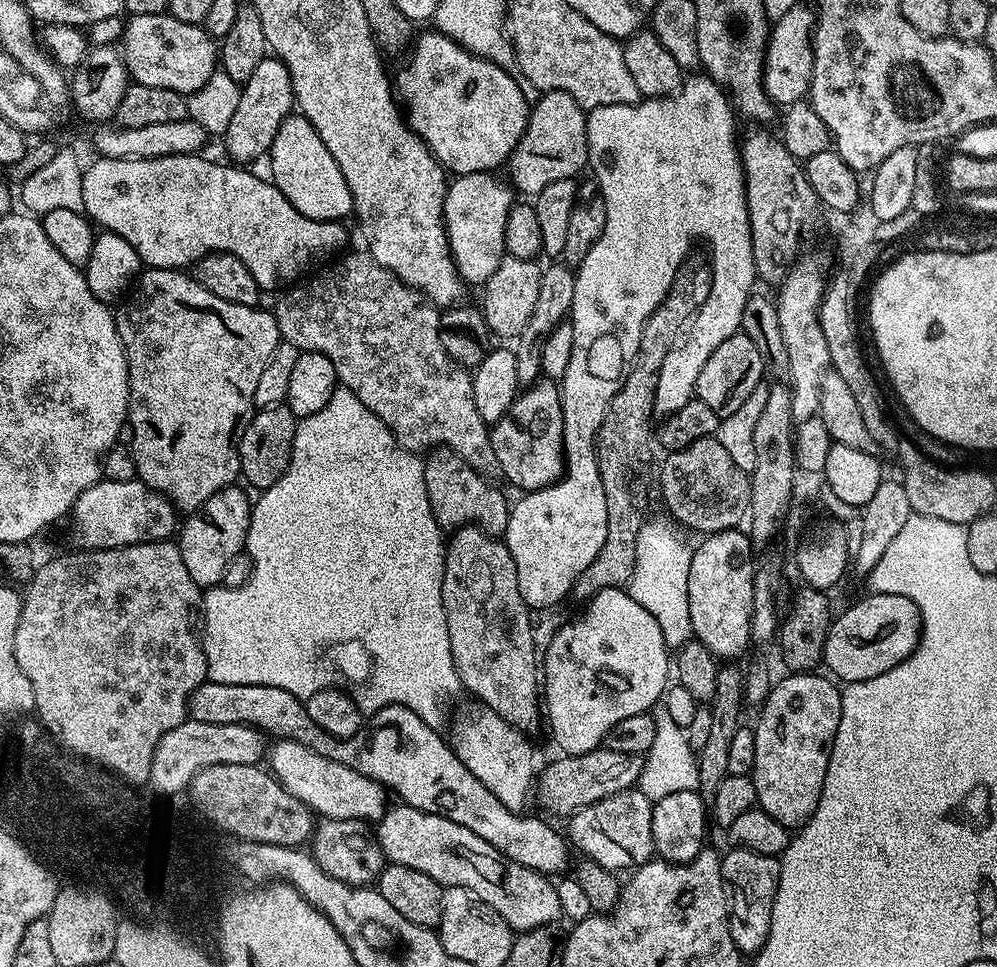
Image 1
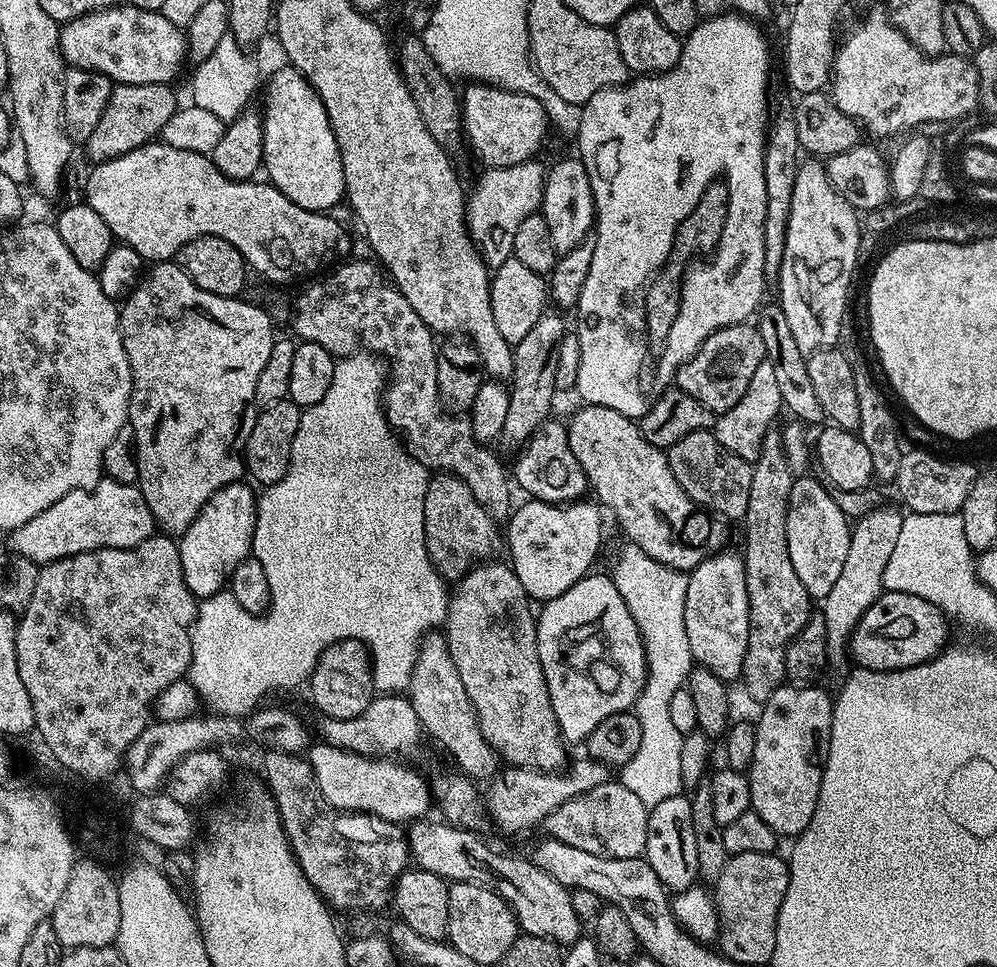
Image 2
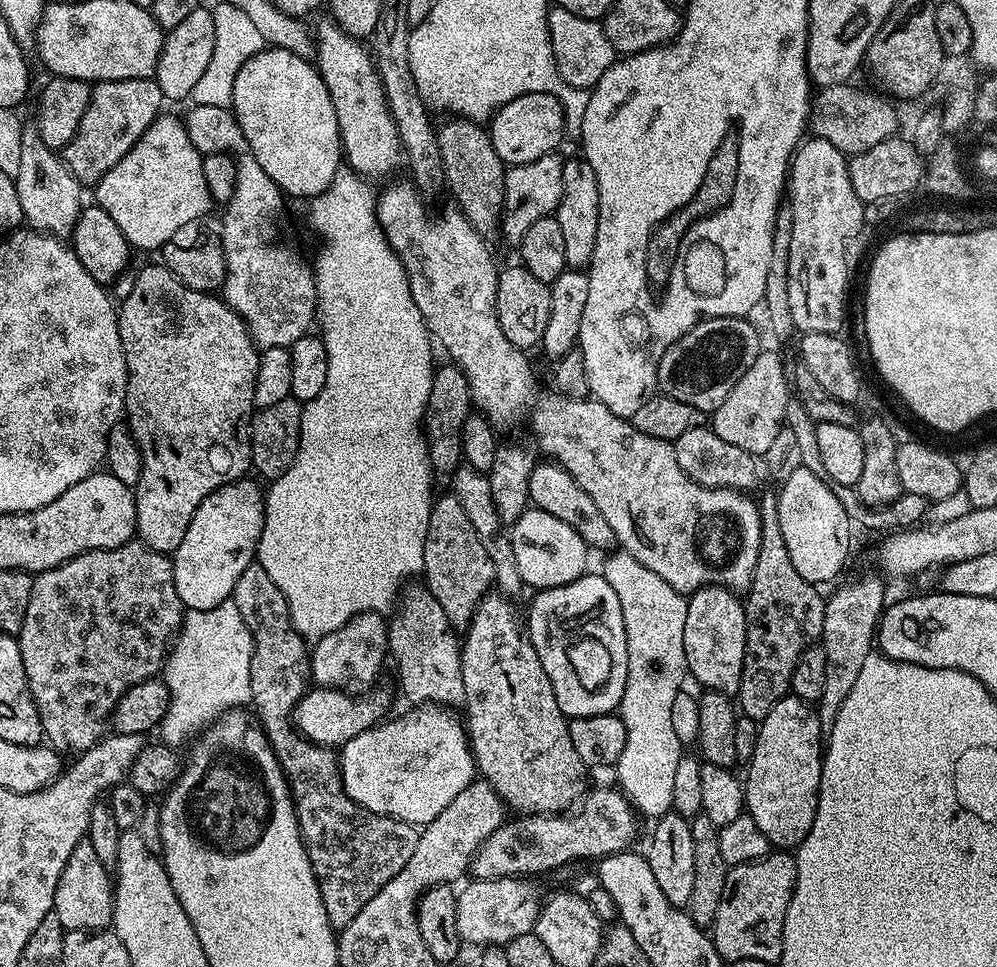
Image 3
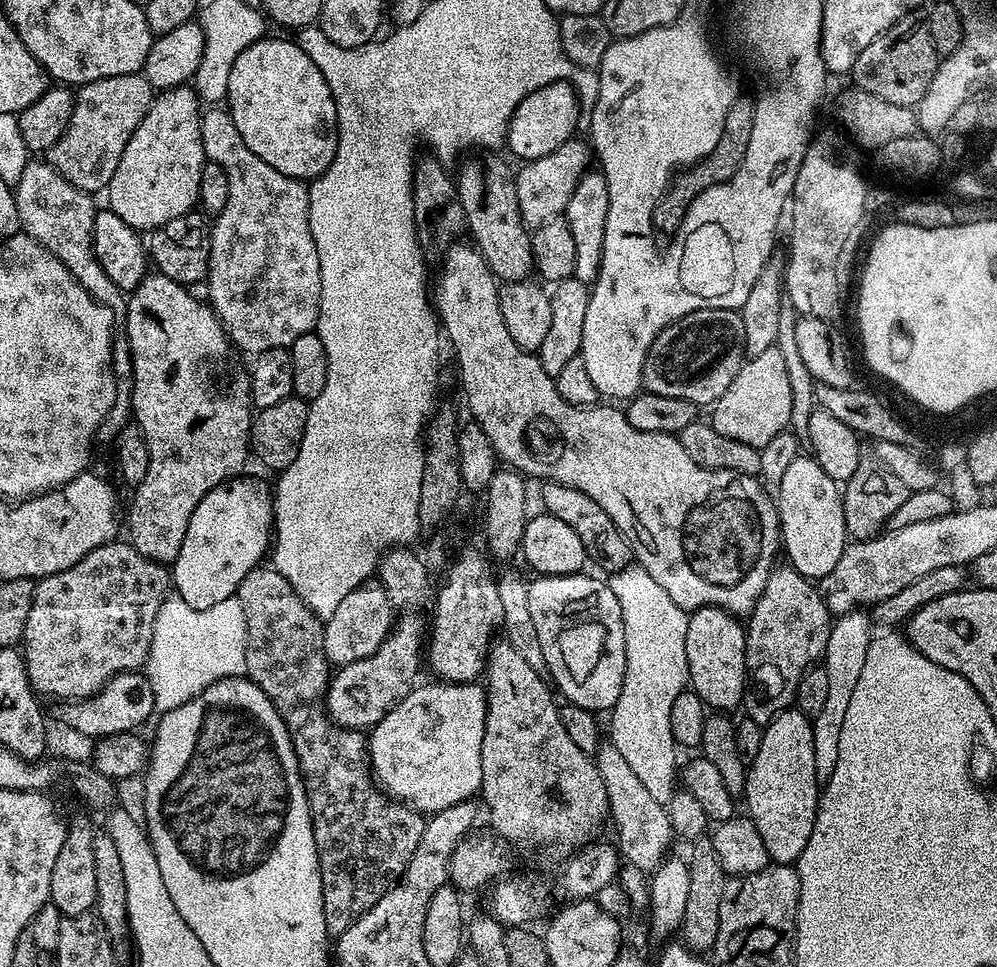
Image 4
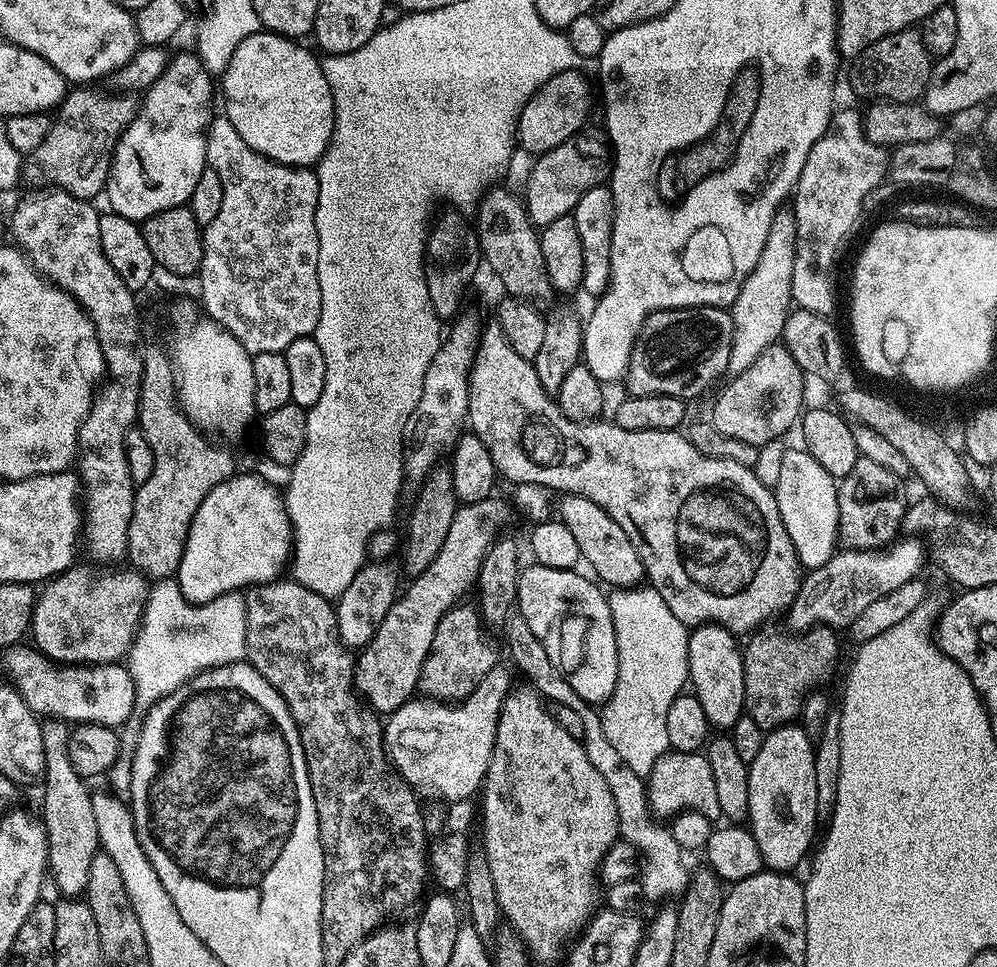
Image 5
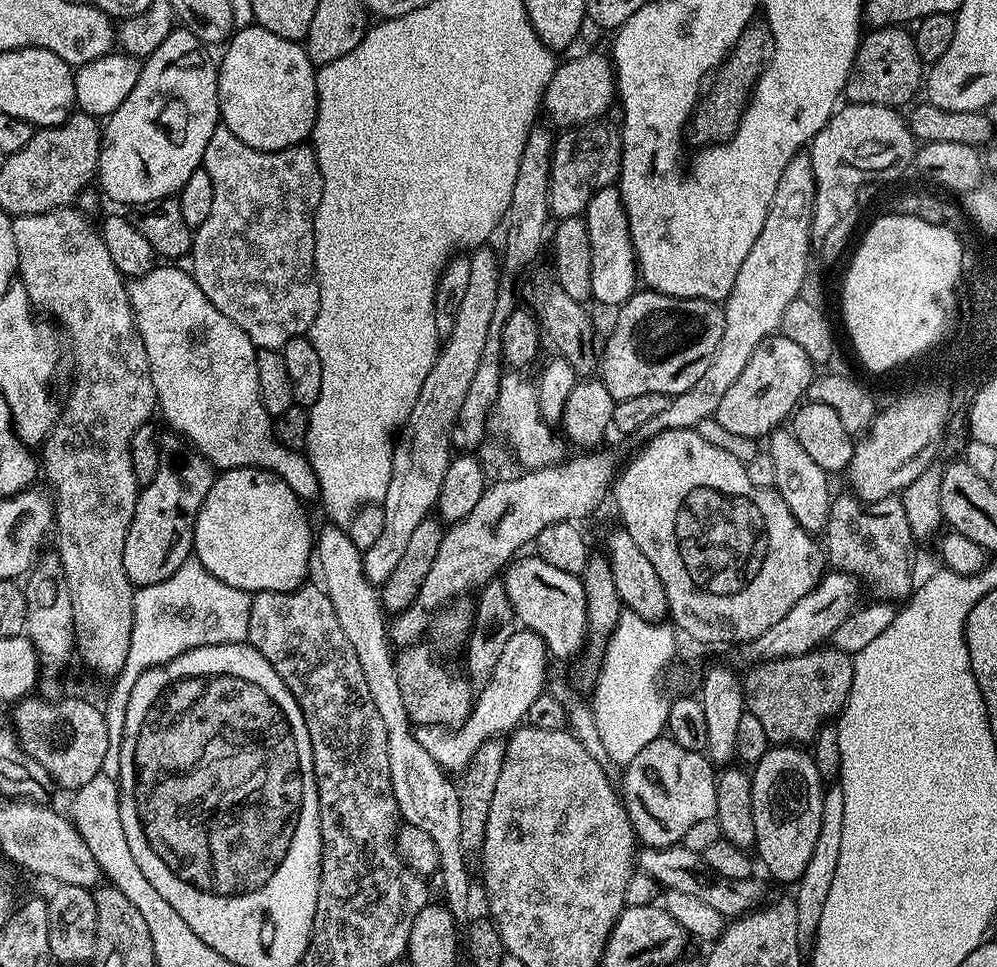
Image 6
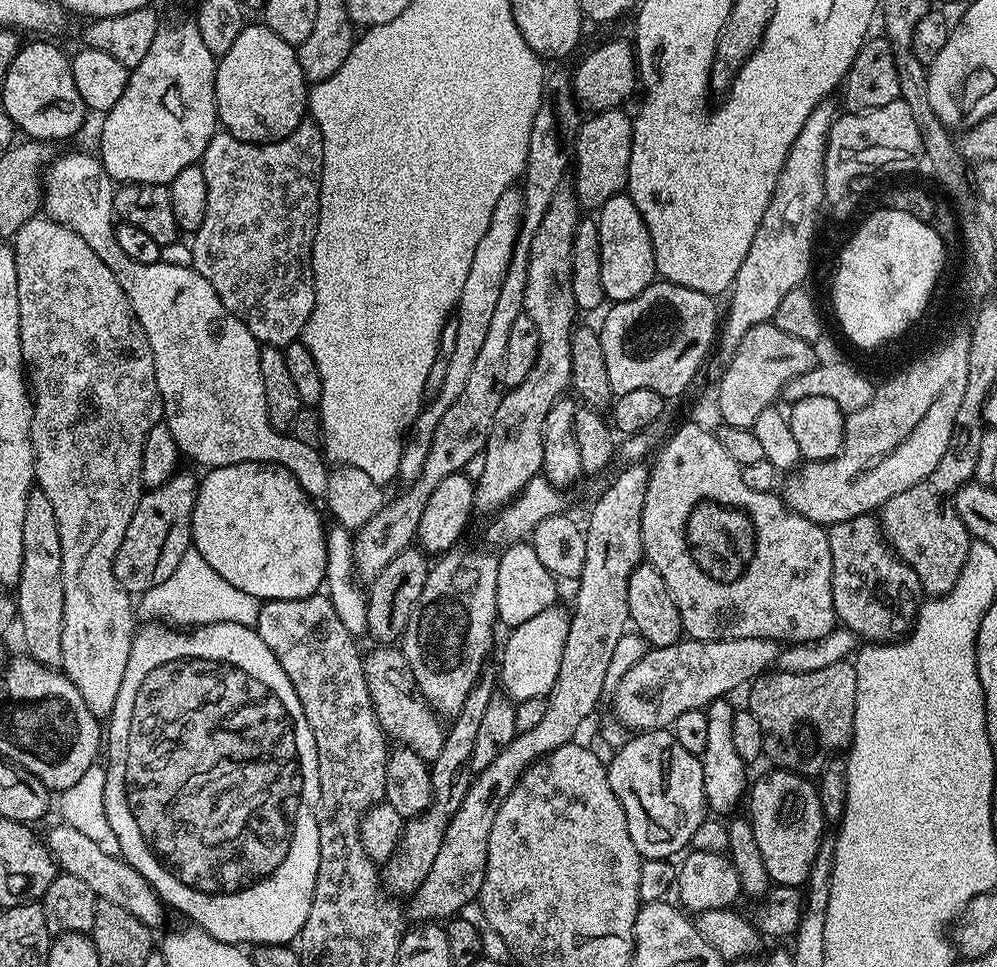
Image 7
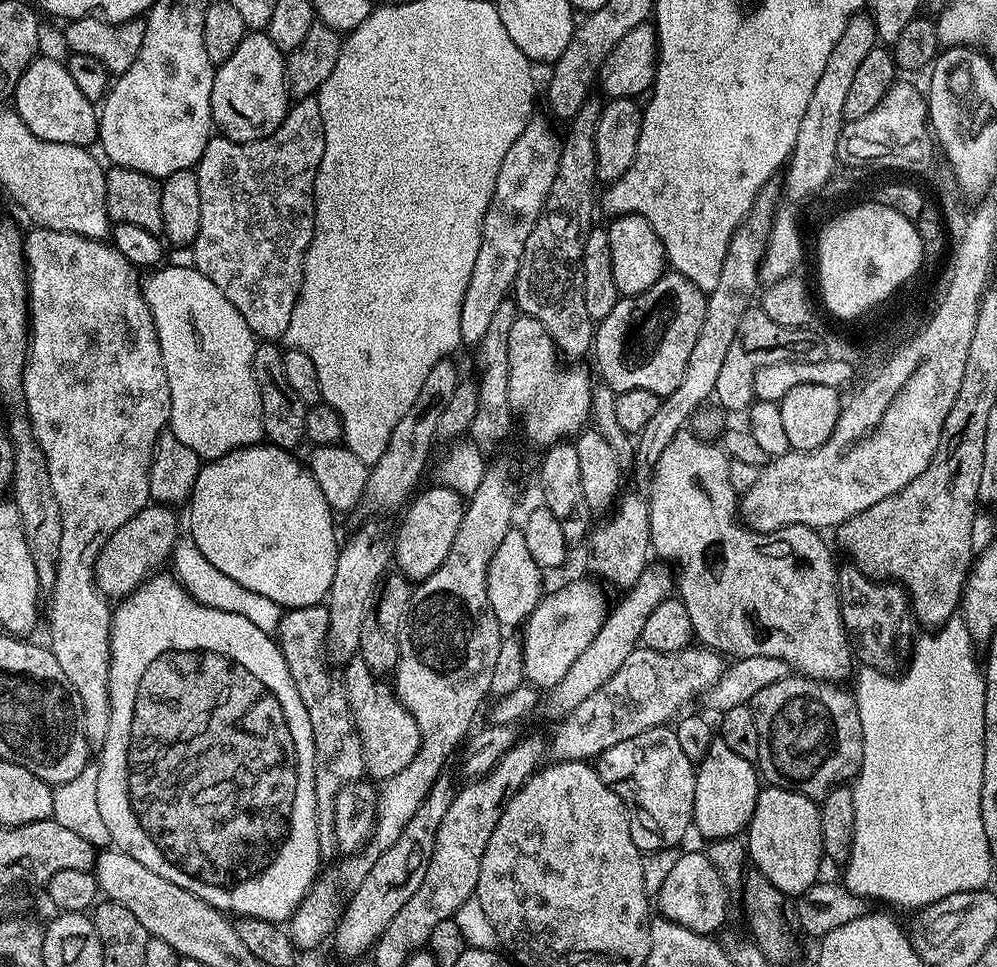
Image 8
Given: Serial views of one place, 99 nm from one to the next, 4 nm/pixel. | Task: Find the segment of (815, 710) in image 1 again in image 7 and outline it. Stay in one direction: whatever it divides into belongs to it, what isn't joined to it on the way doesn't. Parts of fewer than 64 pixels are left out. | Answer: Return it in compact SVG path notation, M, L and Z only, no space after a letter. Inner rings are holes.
M784 768L771 770L765 776L751 781L750 791L746 796L747 815L754 826L754 838L758 841L758 850L762 854L762 862L766 862L768 879L773 885L785 884L791 888L803 885L811 874L815 856L819 852L821 841L825 839L826 821L820 805L820 793L817 785L809 777L800 776L796 772L787 772Z

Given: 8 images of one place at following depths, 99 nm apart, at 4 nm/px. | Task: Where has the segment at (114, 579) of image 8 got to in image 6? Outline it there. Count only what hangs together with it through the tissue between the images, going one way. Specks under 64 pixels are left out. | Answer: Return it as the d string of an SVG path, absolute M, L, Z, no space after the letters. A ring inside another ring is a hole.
M175 434L161 435L158 474L139 489L134 518L124 543L122 562L133 586L145 588L169 580L174 570L193 555L196 519L217 475L212 463L191 444Z

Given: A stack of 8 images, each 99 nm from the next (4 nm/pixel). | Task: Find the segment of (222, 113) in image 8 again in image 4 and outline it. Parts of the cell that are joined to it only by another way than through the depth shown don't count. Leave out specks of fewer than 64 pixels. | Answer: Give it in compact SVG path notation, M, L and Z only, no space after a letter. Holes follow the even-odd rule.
M268 39L256 40L235 59L230 71L226 111L232 116L234 126L238 126L242 142L246 142L266 166L274 166L274 170L295 180L311 182L326 171L336 153L336 103L322 70L310 62L310 54L306 54L295 39Z

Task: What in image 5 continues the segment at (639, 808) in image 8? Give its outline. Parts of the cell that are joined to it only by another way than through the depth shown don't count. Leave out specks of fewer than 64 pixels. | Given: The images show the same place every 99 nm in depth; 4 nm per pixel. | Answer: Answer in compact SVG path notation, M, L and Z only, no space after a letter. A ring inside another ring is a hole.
M666 751L657 758L653 768L646 777L648 791L648 807L653 817L671 818L680 812L697 812L706 814L714 822L721 819L722 813L718 806L718 798L714 791L714 770L710 770L707 755L700 752Z

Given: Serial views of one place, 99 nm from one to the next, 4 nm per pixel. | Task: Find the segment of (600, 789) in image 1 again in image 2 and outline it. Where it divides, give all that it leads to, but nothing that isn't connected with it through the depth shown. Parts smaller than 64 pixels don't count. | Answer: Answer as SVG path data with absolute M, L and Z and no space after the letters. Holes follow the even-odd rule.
M581 758L571 764L572 761L563 770L555 772L540 772L536 768L505 767L487 781L486 791L483 793L484 807L491 823L493 820L504 832L524 832L535 824L536 827L543 825L545 818L554 814L554 810L562 806L562 802L570 802L570 798L586 794L586 790L594 790L594 786L602 786L610 778L610 770L597 760Z

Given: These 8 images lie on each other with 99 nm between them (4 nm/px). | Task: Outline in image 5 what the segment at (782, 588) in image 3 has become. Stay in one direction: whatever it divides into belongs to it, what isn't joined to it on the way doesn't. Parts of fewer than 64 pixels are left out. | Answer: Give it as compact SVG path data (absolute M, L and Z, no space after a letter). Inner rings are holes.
M829 627L812 628L808 632L775 636L761 631L742 648L744 658L744 710L765 730L783 728L804 711L804 700L808 693L825 687L824 683L836 672L836 659L840 656L837 633Z

